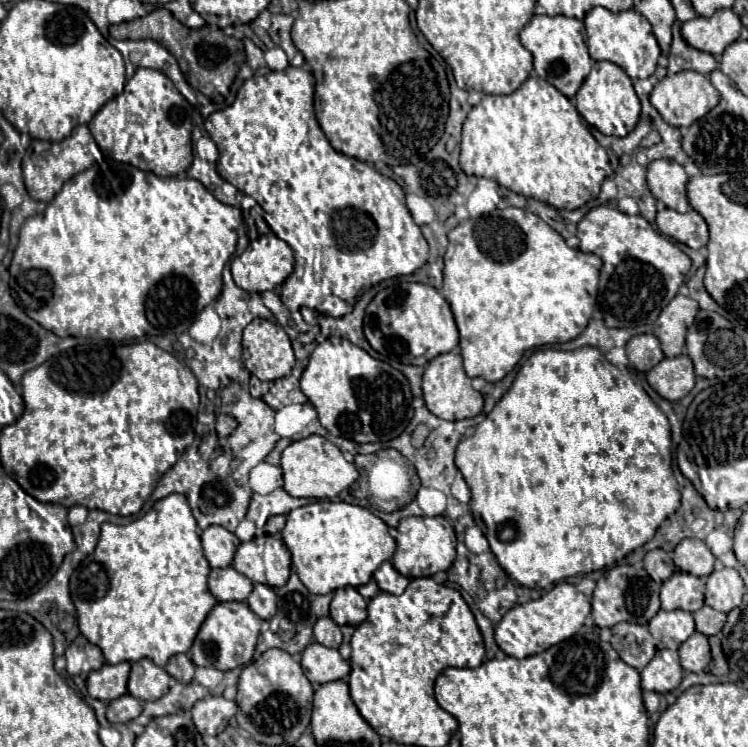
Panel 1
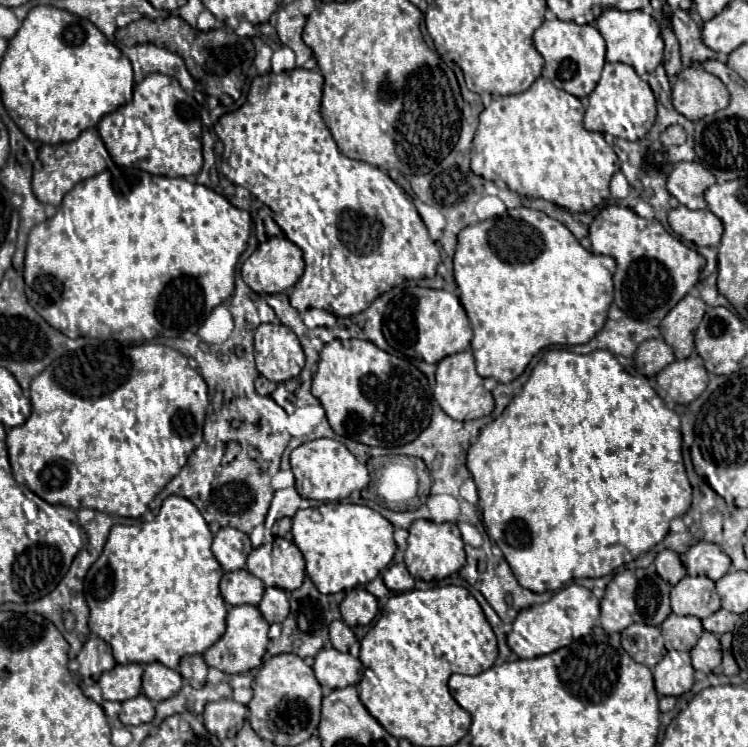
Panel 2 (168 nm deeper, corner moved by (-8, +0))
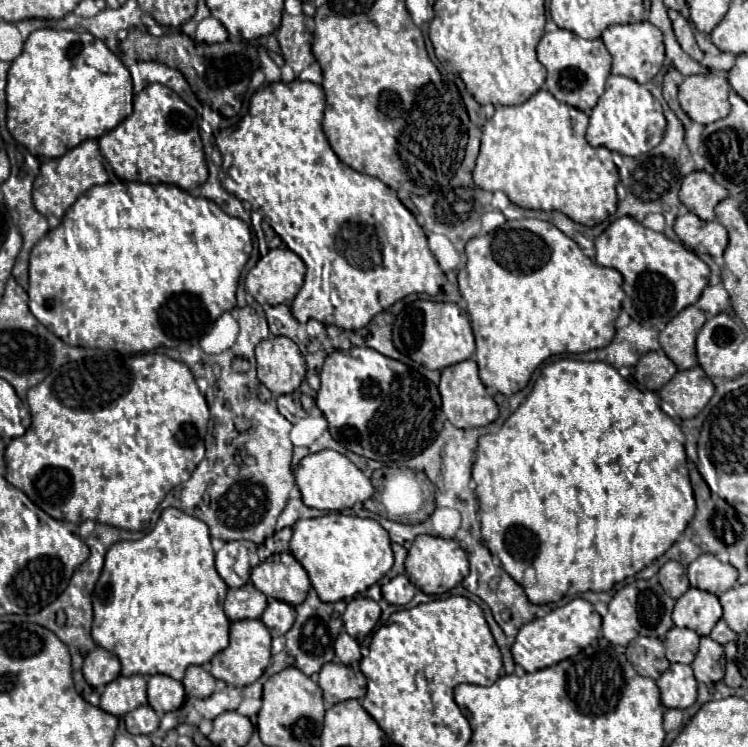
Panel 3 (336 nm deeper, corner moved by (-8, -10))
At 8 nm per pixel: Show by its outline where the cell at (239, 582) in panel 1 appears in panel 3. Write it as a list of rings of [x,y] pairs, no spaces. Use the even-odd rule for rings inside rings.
[[[251,582],[241,588],[231,588],[225,598],[225,614],[231,622],[259,618],[267,606],[267,598]]]

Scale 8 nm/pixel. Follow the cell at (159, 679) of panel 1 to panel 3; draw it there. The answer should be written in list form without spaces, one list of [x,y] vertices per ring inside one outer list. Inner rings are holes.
[[[157,674],[149,678],[147,684],[147,696],[149,696],[149,706],[159,714],[173,712],[183,706],[185,702],[185,690],[179,680],[173,680],[169,676]]]

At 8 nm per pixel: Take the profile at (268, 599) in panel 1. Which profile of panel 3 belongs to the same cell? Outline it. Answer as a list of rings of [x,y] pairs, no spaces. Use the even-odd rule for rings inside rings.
[[[269,600],[269,606],[265,608],[261,620],[269,630],[277,630],[279,634],[287,634],[287,630],[295,622],[295,608],[287,602]]]

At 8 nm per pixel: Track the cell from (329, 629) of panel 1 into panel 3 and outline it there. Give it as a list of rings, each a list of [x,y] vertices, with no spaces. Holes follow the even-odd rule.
[[[345,630],[339,634],[337,642],[335,642],[335,654],[337,658],[349,666],[351,662],[359,662],[361,660],[361,650],[359,650],[359,644],[355,642],[355,638],[351,638]]]

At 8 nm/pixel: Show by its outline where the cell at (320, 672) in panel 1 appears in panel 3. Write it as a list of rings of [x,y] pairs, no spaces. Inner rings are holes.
[[[329,662],[319,672],[319,686],[327,704],[339,704],[351,698],[363,698],[367,692],[367,678],[353,672],[349,666]]]

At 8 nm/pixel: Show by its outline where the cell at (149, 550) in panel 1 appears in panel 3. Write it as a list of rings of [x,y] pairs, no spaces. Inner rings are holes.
[[[177,508],[163,510],[153,532],[141,540],[117,542],[105,556],[103,572],[93,592],[93,640],[119,656],[121,674],[167,674],[175,680],[185,676],[191,664],[205,664],[229,646],[229,618],[223,612],[227,584],[215,570],[215,552],[207,524]]]

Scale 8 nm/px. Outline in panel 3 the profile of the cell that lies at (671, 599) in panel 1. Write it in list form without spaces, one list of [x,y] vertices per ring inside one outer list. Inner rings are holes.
[[[689,588],[675,604],[673,622],[679,628],[691,628],[699,636],[709,636],[711,628],[721,618],[721,604],[715,594],[699,588]]]

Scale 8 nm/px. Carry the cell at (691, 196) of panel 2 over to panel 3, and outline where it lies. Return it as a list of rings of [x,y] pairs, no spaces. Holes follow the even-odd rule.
[[[691,172],[683,178],[679,190],[681,202],[689,208],[689,212],[697,214],[701,220],[713,220],[715,206],[727,196],[727,188],[719,186],[707,172]]]

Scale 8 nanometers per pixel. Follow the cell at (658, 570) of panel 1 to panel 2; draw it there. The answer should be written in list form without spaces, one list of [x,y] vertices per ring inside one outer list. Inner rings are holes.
[[[673,550],[659,552],[657,558],[655,558],[655,568],[657,568],[659,576],[663,580],[667,580],[669,584],[677,584],[687,574],[687,570],[685,570],[679,554],[673,552]]]

